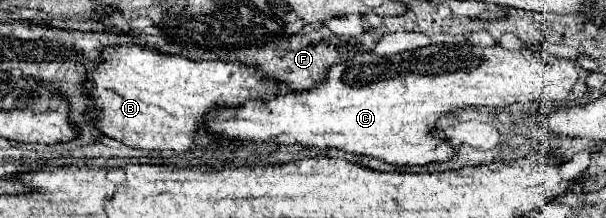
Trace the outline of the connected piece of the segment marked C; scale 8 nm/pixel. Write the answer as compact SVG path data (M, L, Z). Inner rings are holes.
M429 44L419 50L401 52L395 56L375 56L359 54L347 60L347 64L335 64L327 72L327 80L311 90L281 94L269 104L263 100L253 104L243 104L241 108L217 106L207 116L209 132L229 136L233 140L245 142L273 142L273 144L303 144L321 150L339 148L345 152L373 156L389 164L399 166L423 166L429 162L447 162L457 154L457 148L449 144L435 132L435 124L441 118L461 110L461 108L505 108L517 102L565 102L583 98L589 90L587 86L589 70L585 70L577 60L551 56L545 48L531 50L507 50L501 44L495 46L475 46L475 44Z

